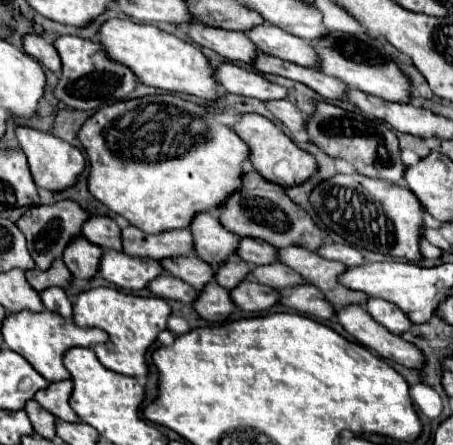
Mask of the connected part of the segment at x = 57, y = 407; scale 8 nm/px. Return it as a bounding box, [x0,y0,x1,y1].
[34,380,80,422]

